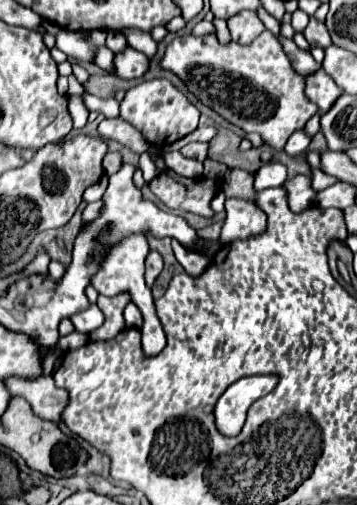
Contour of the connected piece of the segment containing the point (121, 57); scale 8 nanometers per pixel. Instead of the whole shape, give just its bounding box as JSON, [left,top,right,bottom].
[114,46,148,78]

